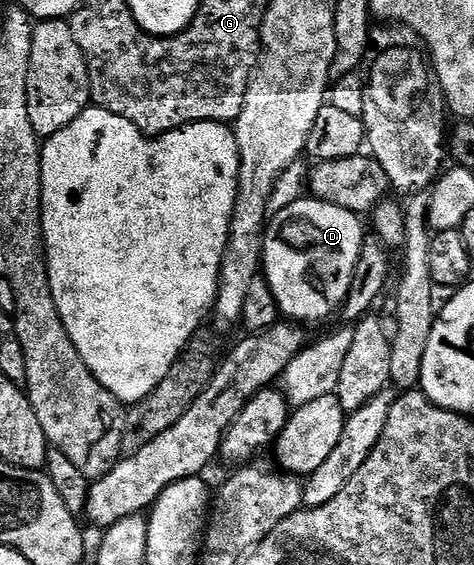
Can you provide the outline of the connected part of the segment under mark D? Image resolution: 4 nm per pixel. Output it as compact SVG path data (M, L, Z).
M316 199L296 201L291 203L291 207L272 214L265 230L265 242L261 252L263 276L280 312L290 322L325 321L336 309L338 312L344 306L367 236L367 229L361 226L361 221L358 214Z

